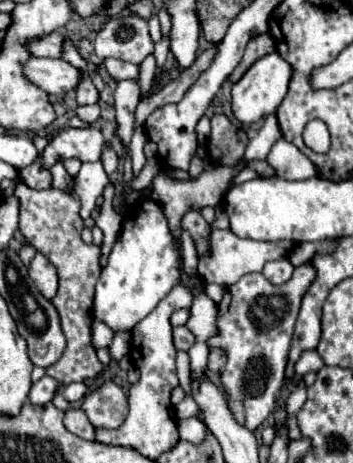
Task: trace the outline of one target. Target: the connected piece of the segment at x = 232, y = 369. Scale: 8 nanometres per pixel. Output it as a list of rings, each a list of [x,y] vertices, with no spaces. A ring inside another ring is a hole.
[[[311,264],[297,266],[291,280],[285,282],[283,286],[269,284],[267,278],[259,272],[245,274],[239,282],[235,282],[233,286],[229,286],[225,290],[225,296],[217,306],[219,308],[217,334],[207,340],[207,346],[209,346],[209,350],[221,350],[225,354],[227,362],[219,374],[219,380],[225,388],[225,394],[229,396],[227,406],[229,406],[231,414],[235,416],[235,420],[251,432],[255,432],[257,426],[273,412],[275,396],[281,390],[281,386],[285,384],[285,368],[287,368],[291,340],[293,340],[293,326],[295,326],[295,320],[299,314],[301,298],[303,298],[305,290],[309,288],[309,284],[313,282],[313,278],[315,278],[315,270]]]

